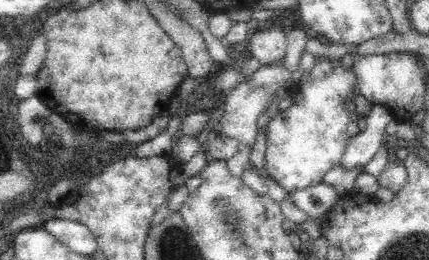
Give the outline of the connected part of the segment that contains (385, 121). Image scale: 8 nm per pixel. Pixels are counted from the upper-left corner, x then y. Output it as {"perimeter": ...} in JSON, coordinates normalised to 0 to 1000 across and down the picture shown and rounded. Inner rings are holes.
{"perimeter":[[[867,396],[851,446],[851,496],[814,535],[788,635],[802,650],[830,650],[837,669],[848,662],[851,635],[883,581],[893,527],[902,519],[902,481],[918,465],[916,431],[893,396]]]}

